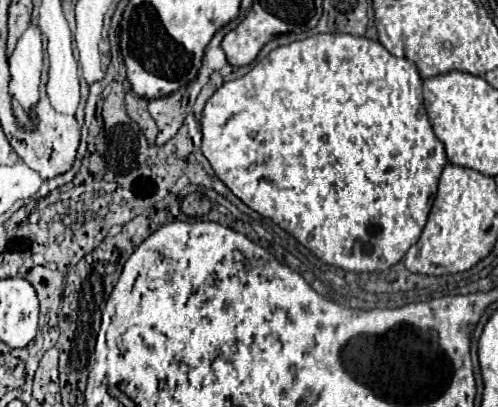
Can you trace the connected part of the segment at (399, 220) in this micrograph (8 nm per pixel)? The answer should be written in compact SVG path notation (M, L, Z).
M320 33L290 45L272 49L254 69L244 77L238 77L230 83L224 83L204 107L202 119L202 153L210 161L214 173L220 181L250 209L262 217L272 219L286 233L296 237L306 249L310 249L320 261L340 267L352 273L364 271L384 271L386 267L396 265L406 251L420 239L420 233L426 225L432 201L436 197L438 179L446 167L444 145L434 135L434 129L428 121L424 99L422 99L422 79L416 71L416 65L408 59L394 57L378 41L366 37L354 37L344 33Z

